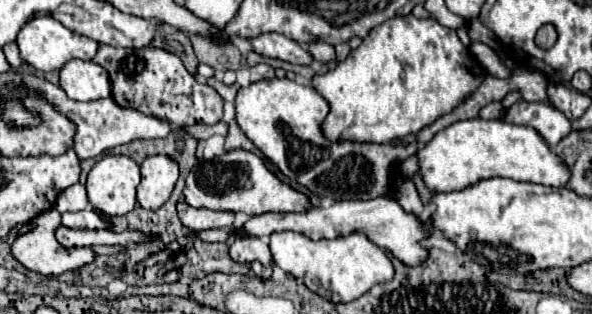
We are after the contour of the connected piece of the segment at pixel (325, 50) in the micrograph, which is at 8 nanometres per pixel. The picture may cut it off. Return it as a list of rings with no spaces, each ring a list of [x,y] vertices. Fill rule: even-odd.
[[[321,40],[311,42],[311,44],[309,44],[309,52],[311,52],[311,56],[313,56],[317,62],[323,62],[323,64],[335,60],[335,50],[333,50],[333,46],[327,44],[327,42],[321,42]]]

